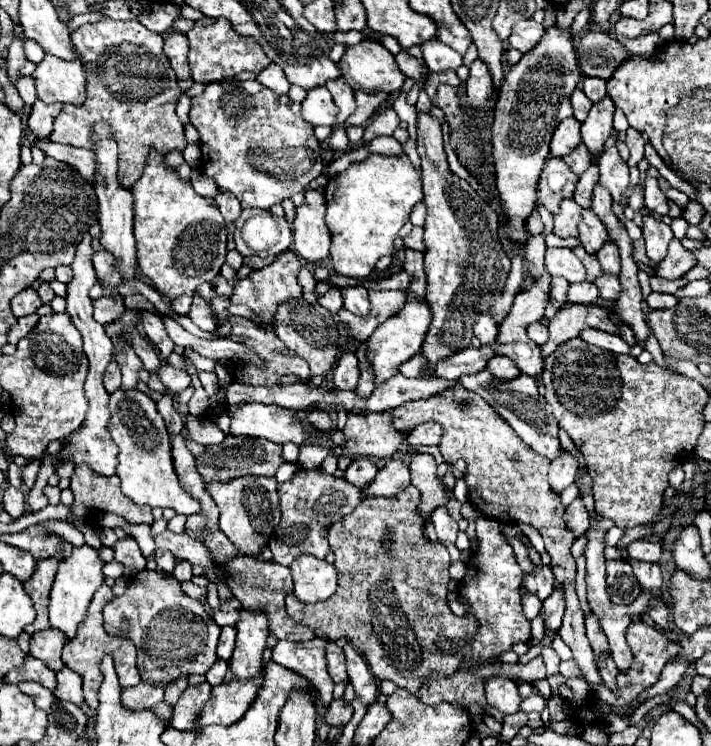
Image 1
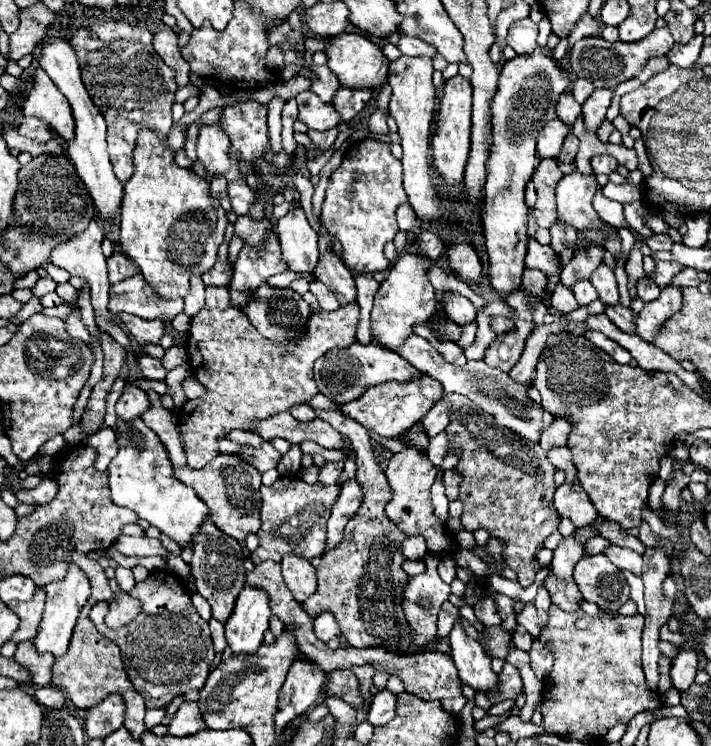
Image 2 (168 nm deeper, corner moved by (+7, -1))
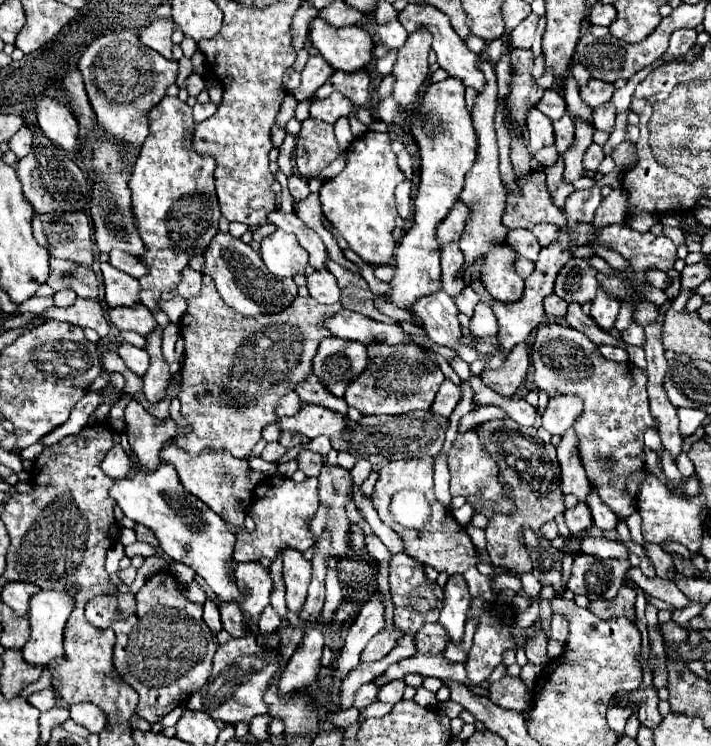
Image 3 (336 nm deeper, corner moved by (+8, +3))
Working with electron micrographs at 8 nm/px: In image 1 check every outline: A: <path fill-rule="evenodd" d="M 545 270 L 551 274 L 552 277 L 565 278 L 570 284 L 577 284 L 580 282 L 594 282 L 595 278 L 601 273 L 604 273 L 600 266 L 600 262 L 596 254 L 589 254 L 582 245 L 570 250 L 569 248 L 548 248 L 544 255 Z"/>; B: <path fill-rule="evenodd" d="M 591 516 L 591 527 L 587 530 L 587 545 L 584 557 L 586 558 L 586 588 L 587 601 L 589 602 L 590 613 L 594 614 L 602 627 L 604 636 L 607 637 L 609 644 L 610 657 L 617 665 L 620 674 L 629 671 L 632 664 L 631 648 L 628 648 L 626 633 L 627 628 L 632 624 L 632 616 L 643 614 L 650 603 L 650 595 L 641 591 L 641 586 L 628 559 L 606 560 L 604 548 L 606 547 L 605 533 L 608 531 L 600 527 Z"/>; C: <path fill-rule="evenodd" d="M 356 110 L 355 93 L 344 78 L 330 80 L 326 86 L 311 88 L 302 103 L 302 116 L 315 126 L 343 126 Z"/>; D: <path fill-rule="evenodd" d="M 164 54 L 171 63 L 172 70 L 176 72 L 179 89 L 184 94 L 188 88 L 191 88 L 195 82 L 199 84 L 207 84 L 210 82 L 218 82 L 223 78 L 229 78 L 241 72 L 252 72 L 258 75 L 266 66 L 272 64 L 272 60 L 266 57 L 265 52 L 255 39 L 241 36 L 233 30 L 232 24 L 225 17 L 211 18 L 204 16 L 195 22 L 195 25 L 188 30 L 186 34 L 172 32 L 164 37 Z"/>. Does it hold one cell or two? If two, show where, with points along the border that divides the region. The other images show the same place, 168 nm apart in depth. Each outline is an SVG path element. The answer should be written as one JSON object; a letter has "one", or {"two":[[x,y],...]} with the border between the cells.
{"A":{"two":[[572,250],[585,271],[586,280]]},"B":{"two":[[606,560],[606,591],[615,603],[629,604],[642,592]]},"C":{"two":[[326,86],[337,109],[335,114],[335,123],[337,125]]},"D":{"two":[[186,34],[189,44],[187,65],[194,82]]}}

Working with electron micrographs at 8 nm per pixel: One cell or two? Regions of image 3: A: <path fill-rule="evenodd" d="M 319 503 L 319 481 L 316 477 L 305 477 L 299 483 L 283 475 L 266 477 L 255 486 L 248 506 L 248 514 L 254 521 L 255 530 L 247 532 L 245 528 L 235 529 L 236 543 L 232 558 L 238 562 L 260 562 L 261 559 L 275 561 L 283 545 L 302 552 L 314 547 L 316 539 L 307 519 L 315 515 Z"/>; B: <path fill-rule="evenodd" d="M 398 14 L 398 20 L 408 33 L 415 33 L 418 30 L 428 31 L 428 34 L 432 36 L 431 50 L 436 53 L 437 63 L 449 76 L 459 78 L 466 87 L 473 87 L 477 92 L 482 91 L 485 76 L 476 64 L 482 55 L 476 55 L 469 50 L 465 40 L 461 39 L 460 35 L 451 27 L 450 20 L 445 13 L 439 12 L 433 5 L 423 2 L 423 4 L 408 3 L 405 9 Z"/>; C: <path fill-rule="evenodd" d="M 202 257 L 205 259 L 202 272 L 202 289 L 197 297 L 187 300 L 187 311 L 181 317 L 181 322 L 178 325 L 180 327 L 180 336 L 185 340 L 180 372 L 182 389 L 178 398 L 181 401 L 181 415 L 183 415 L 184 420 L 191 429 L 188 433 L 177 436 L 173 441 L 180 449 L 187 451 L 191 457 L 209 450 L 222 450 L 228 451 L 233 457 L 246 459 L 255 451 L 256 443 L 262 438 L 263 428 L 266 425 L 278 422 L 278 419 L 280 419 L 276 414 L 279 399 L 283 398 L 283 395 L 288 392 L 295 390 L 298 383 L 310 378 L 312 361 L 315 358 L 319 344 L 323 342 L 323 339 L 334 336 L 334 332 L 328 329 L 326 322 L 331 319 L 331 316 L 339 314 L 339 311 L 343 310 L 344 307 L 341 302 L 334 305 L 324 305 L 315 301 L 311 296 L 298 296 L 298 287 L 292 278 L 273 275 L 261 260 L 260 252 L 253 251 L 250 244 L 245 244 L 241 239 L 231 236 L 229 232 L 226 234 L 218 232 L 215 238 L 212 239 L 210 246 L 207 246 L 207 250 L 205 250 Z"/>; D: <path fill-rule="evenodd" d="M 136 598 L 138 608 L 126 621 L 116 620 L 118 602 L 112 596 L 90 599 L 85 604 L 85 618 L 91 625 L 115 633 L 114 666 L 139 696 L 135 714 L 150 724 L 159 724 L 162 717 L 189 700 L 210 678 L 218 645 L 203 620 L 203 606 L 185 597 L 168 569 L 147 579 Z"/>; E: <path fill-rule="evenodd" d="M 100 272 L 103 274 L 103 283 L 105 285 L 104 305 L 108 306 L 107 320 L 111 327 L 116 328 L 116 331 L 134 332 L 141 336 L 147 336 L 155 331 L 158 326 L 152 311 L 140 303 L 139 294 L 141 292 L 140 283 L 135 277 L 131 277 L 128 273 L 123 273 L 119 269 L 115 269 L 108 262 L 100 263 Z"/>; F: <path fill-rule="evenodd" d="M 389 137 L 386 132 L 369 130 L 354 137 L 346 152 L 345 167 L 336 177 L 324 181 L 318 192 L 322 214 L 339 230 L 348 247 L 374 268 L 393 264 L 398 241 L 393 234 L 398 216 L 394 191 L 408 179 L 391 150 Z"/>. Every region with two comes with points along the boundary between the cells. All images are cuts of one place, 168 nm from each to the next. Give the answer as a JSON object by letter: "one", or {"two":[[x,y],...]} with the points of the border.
{"A":"one","B":"one","C":{"two":[[202,274],[212,279],[216,291],[229,306],[245,316],[277,313],[298,296]]},"D":"one","E":{"two":[[139,303],[132,306],[108,308]]},"F":"one"}

